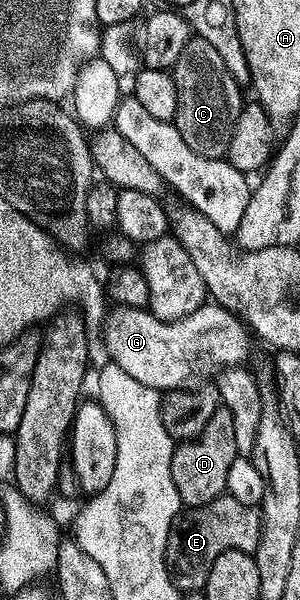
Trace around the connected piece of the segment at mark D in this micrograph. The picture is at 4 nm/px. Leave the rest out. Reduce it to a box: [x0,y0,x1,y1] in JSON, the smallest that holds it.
[171,405,240,507]

